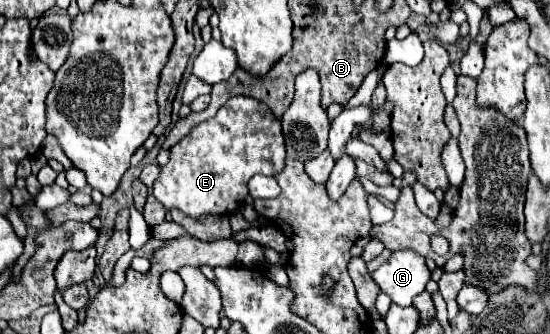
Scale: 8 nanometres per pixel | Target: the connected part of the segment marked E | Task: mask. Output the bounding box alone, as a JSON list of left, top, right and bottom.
[153,97,285,217]

